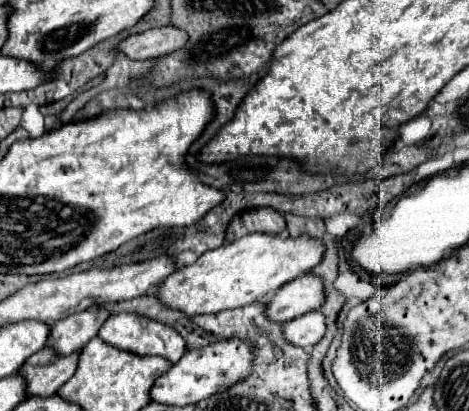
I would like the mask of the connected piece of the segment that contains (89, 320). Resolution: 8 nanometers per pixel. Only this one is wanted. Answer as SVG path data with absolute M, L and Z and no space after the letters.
M96 307L94 311L82 311L64 317L62 321L56 321L52 325L50 343L60 355L70 355L82 349L92 337L96 337L100 325L108 317L110 313L106 313L104 307Z

